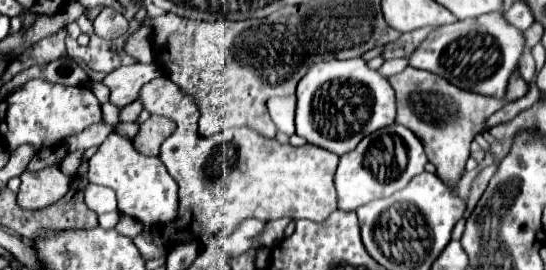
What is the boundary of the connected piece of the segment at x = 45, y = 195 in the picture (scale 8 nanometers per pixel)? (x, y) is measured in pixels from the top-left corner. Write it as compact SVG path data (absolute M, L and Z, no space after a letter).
M43 168L37 172L25 170L21 174L17 204L27 210L51 206L67 194L69 186L71 186L71 176L63 174L59 168Z

